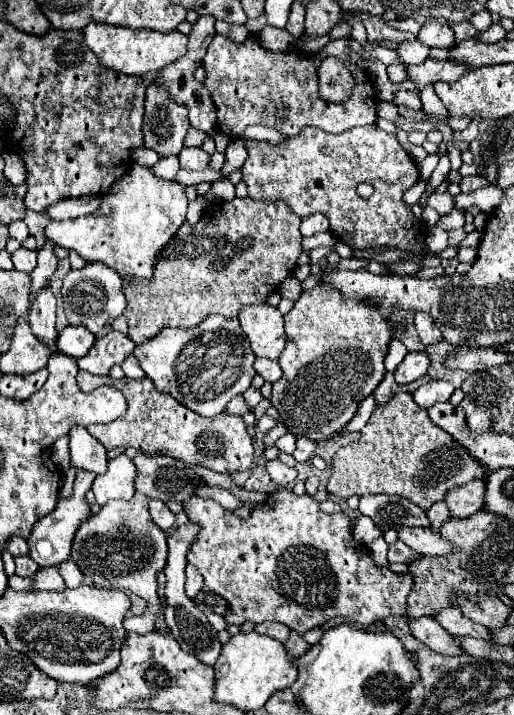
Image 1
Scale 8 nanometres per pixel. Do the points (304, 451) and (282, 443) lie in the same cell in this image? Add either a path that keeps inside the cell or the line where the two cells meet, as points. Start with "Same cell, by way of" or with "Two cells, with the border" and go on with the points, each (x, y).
Two cells, with the border (292, 455), (292, 452), (294, 452), (294, 450), (296, 449), (297, 437)

